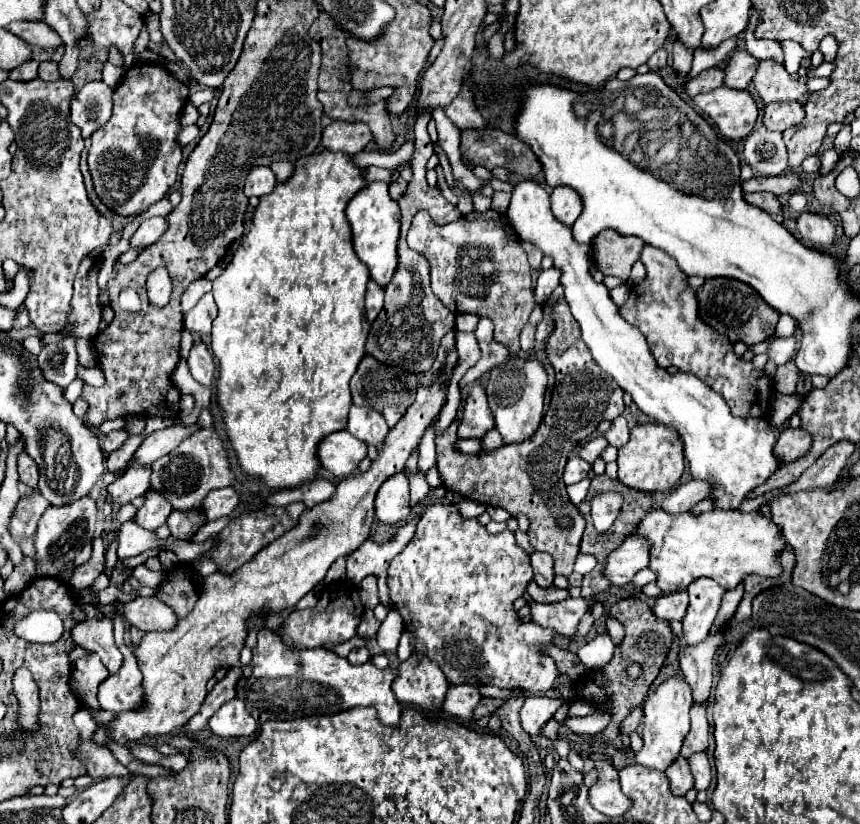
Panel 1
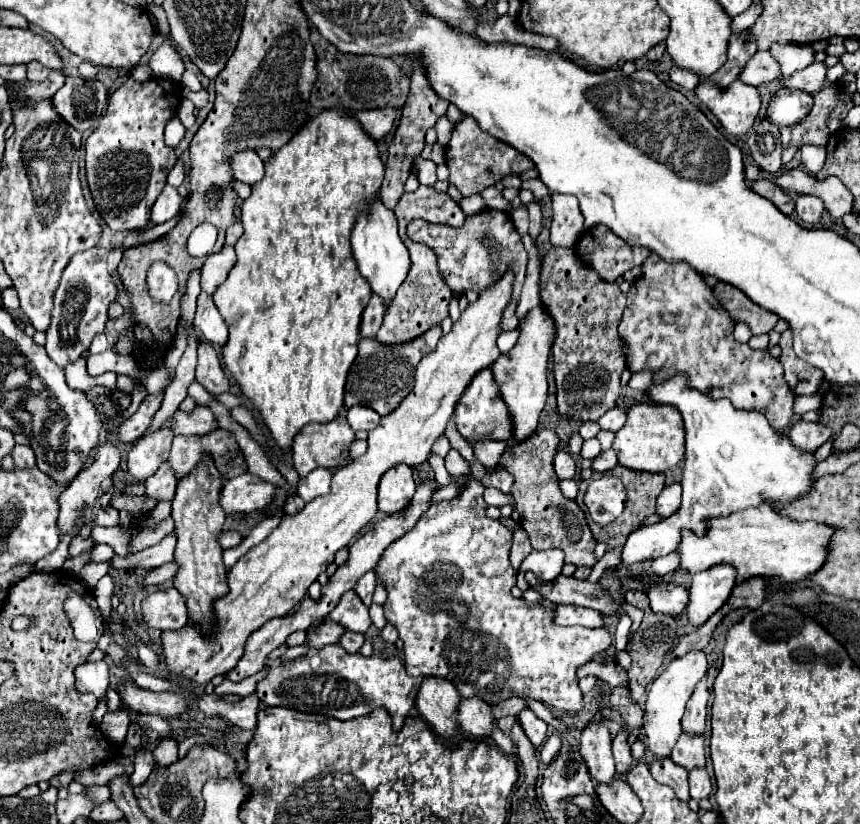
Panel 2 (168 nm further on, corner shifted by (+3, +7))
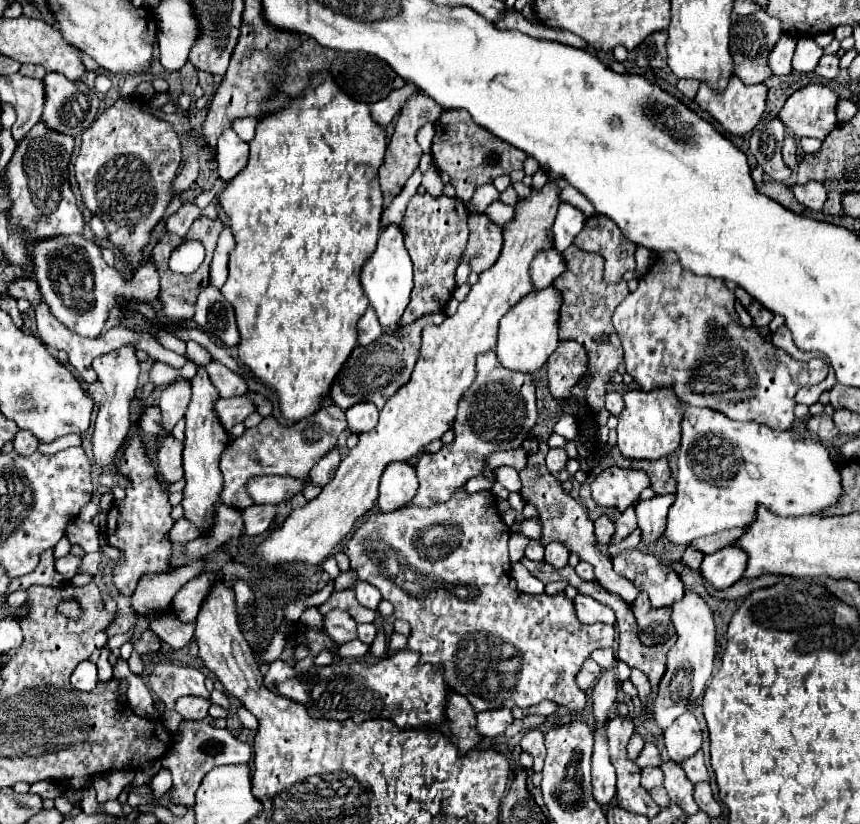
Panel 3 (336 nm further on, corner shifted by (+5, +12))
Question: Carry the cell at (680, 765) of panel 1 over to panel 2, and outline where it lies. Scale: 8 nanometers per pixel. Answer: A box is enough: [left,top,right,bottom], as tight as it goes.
[651,758,691,802]

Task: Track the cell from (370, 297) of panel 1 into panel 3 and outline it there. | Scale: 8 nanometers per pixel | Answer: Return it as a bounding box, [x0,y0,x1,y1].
[359,307,383,345]

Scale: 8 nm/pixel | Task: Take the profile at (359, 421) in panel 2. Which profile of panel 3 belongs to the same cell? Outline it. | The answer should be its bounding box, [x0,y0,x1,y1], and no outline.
[345,403,379,433]

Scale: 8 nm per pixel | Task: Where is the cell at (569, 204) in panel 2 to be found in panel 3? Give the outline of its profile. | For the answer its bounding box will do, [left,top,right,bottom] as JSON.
[553,203,585,253]

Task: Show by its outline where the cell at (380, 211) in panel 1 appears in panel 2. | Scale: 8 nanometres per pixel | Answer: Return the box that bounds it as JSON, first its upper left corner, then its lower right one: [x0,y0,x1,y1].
[351,200,409,304]

